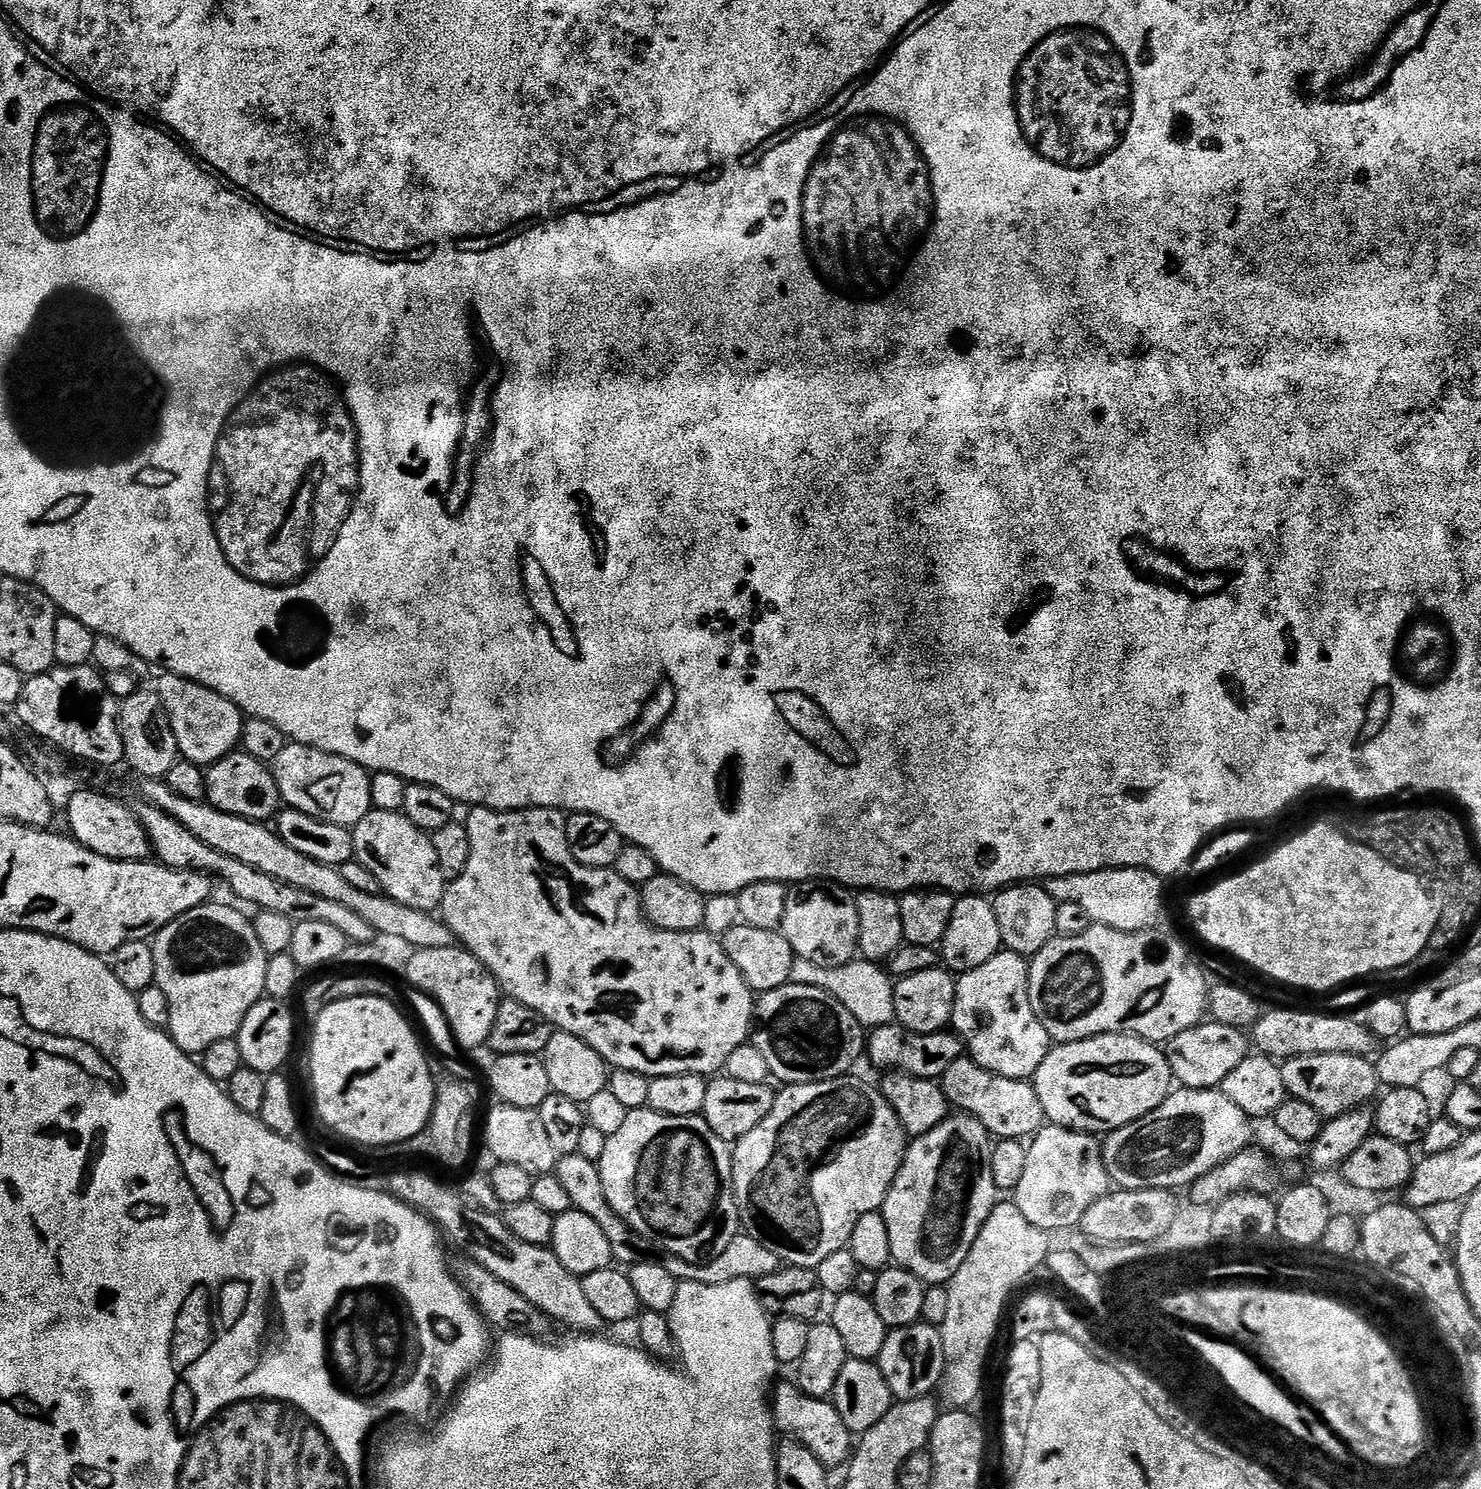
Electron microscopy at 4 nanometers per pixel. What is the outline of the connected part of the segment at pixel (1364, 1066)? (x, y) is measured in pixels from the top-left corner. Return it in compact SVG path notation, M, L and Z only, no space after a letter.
M1306 1054L1298 1058L1290 1058L1280 1064L1282 1070L1282 1082L1286 1086L1289 1097L1293 1100L1306 1102L1306 1106L1314 1106L1322 1118L1341 1116L1347 1112L1359 1109L1366 1100L1377 1095L1378 1077L1376 1068L1371 1059L1350 1054Z

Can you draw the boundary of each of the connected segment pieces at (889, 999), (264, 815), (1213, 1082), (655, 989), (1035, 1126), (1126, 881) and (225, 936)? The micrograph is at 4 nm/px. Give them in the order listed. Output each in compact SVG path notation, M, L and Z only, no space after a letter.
M797 958L794 962L794 970L790 970L790 981L802 986L818 986L818 990L826 990L826 994L838 998L838 1002L842 1002L842 1006L846 1006L846 1010L850 1010L850 1014L854 1014L854 1018L858 1018L858 1022L863 1024L865 1029L881 1028L896 1019L894 980L879 963L857 958L837 968L827 968L814 966L814 962Z
M242 750L231 752L217 764L211 765L204 776L207 803L213 804L226 814L234 814L247 820L268 822L281 811L280 791L271 767Z
M1208 1020L1170 1038L1163 1045L1162 1051L1168 1059L1177 1085L1192 1089L1215 1089L1225 1080L1226 1075L1249 1055L1250 1042L1241 1029Z
M483 806L473 807L470 814L470 820L467 824L468 833L470 834L470 862L466 862L466 870L462 870L462 874L457 880L451 881L444 889L444 902L442 905L442 919L444 925L452 931L453 937L466 949L474 958L478 958L478 962L482 962L482 966L486 966L488 975L492 976L497 984L500 985L501 993L509 1000L517 1000L522 1002L522 1006L530 1006L530 1010L538 1010L538 1014L542 1014L542 1018L546 1018L553 1029L565 1032L566 1034L574 1034L574 1038L582 1038L582 1042L586 1042L586 1046L594 1046L594 1050L598 1050L598 1054L602 1054L602 1058L613 1069L621 1068L622 1070L634 1070L638 1074L646 1077L653 1076L669 1076L670 1074L694 1074L695 1076L703 1076L705 1078L715 1077L717 1074L723 1073L726 1066L726 1058L730 1058L730 1054L734 1054L734 1050L738 1050L738 1046L749 1043L750 1033L752 1031L752 1010L754 1007L754 994L746 986L746 978L742 978L742 974L738 974L738 966L734 966L734 962L730 962L730 958L726 958L726 950L723 943L711 932L671 932L670 930L662 930L655 928L649 922L648 917L644 914L644 903L640 900L640 888L637 885L626 882L626 878L622 878L617 874L615 868L591 868L590 866L582 866L574 858L574 854L570 854L570 846L566 842L566 816L561 809L558 808L520 808L517 812L499 812L497 808L485 808Z
M967 1054L960 1056L958 1062L953 1062L938 1083L944 1089L949 1105L957 1113L978 1118L978 1122L986 1126L988 1135L996 1140L1023 1141L1035 1136L1045 1123L1035 1083L994 1074L975 1064Z
M1104 868L1100 872L1090 874L1050 878L1043 881L1042 886L1057 904L1078 902L1078 906L1084 907L1086 914L1090 914L1093 924L1104 924L1107 928L1123 932L1142 932L1151 929L1155 925L1152 923L1160 916L1160 907L1164 904L1164 884L1165 881L1161 877L1146 871L1145 868Z
M209 902L203 904L186 914L182 914L178 918L174 918L174 922L170 922L161 932L156 933L154 943L152 944L154 966L156 967L156 985L160 987L162 994L166 994L166 999L170 1002L170 1022L166 1031L171 1036L172 1041L183 1052L189 1054L202 1054L206 1050L206 1046L214 1046L214 1042L222 1042L222 1038L235 1038L240 1032L240 1027L246 1018L246 1014L250 1014L250 1010L265 995L264 987L266 986L268 955L266 954L266 950L262 950L262 942L258 942L258 934L254 934L252 920L249 917L244 917L238 909L231 908L228 904L216 903Z

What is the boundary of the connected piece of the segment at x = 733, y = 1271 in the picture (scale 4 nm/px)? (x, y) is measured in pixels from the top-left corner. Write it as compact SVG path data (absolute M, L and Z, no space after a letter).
M575 1152L569 1156L561 1156L556 1161L556 1171L554 1173L558 1182L568 1192L573 1209L586 1218L594 1218L594 1222L601 1227L602 1232L610 1241L613 1261L620 1266L631 1266L641 1264L647 1260L652 1260L656 1264L664 1264L670 1274L674 1274L677 1282L698 1282L699 1284L721 1284L722 1282L734 1282L735 1280L751 1280L753 1282L766 1278L766 1274L774 1274L782 1267L782 1262L774 1250L769 1250L758 1242L758 1238L741 1234L726 1246L723 1254L718 1254L705 1264L695 1264L686 1262L686 1258L666 1255L664 1249L656 1247L651 1240L647 1240L638 1230L631 1228L619 1214L606 1202L606 1190L602 1190L602 1178L600 1177L599 1163L590 1158L582 1158L580 1152Z

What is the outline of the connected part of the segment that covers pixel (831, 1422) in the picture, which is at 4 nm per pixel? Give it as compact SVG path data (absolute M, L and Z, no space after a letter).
M777 1383L770 1396L770 1411L775 1427L781 1433L784 1431L789 1437L802 1441L823 1462L825 1468L835 1470L839 1464L844 1466L849 1463L854 1451L854 1434L846 1422L842 1422L835 1404L824 1398L807 1396L795 1383Z

